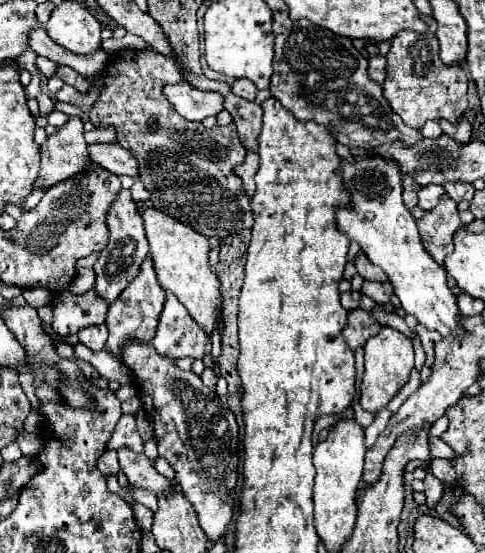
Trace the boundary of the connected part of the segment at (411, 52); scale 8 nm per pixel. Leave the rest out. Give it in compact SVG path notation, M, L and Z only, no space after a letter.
M426 19L428 31L416 35L410 30L399 31L392 39L388 52L388 73L384 81L384 97L388 99L394 113L402 117L408 127L422 129L426 121L460 121L468 107L466 89L468 79L460 65L442 65L438 57L438 39L436 39L436 21Z

